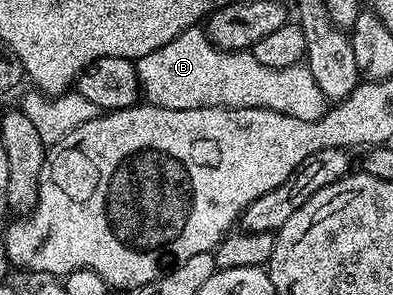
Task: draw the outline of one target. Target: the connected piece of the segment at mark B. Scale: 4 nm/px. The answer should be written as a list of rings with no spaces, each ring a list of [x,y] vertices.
[[[200,26],[187,28],[135,65],[143,99],[160,108],[265,108],[285,112],[290,118],[317,120],[330,107],[318,82],[314,82],[314,74],[303,63],[274,70],[262,66],[251,51],[223,52],[209,42],[207,31]]]

